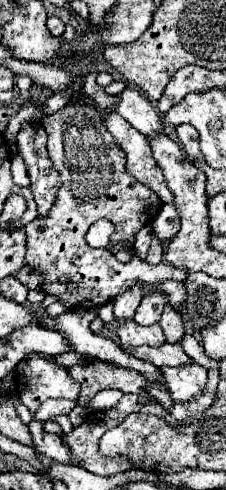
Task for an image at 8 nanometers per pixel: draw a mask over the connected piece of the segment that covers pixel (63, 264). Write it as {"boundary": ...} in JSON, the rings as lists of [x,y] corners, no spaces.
{"boundary":[[[84,84],[82,92],[86,92],[86,96],[90,96],[94,100],[94,104],[98,104],[98,108],[90,108],[90,104],[68,104],[66,108],[62,108],[60,112],[46,116],[42,120],[42,126],[48,132],[48,154],[50,160],[54,164],[54,168],[60,172],[62,176],[62,186],[58,192],[58,198],[50,210],[50,214],[46,218],[36,218],[34,222],[24,226],[26,232],[26,264],[32,264],[36,268],[42,270],[44,276],[44,284],[42,290],[46,294],[54,294],[60,298],[60,302],[68,308],[68,310],[90,310],[90,308],[98,308],[106,302],[112,302],[118,294],[122,294],[126,288],[130,288],[132,284],[152,284],[152,282],[164,282],[164,280],[178,280],[184,282],[188,272],[170,264],[158,264],[152,266],[148,262],[138,260],[136,256],[132,258],[132,262],[122,264],[118,262],[114,256],[110,256],[110,252],[106,248],[94,250],[86,244],[84,236],[90,228],[92,222],[106,218],[114,224],[114,234],[110,236],[110,244],[118,244],[118,242],[134,242],[134,234],[150,224],[154,220],[154,216],[160,212],[162,208],[162,200],[158,200],[158,196],[154,196],[154,192],[150,192],[150,188],[146,188],[144,184],[138,184],[138,180],[134,180],[130,174],[124,172],[124,164],[126,164],[126,154],[122,152],[122,148],[116,144],[116,140],[110,136],[110,132],[104,126],[102,120],[102,112],[114,112],[114,104],[118,104],[118,95],[110,95],[104,92],[102,86],[98,84]]]}

